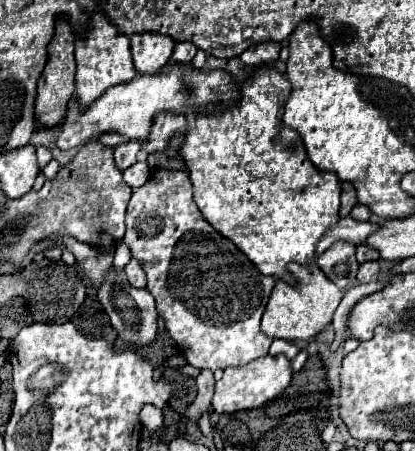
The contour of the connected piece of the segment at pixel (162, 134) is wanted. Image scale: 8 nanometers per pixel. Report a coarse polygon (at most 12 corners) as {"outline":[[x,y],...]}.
{"outline":[[161,111],[143,151],[163,151],[175,131],[187,127],[183,113]]}

